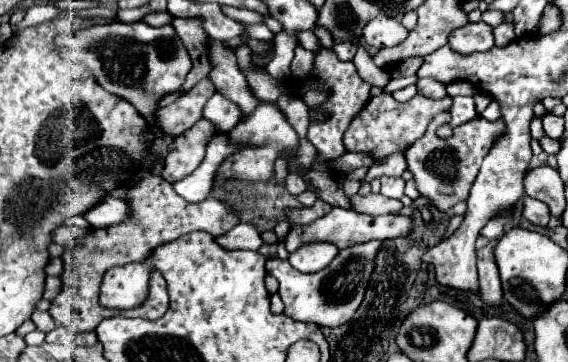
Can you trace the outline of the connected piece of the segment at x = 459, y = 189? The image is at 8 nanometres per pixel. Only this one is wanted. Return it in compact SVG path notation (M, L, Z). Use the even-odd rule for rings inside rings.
M449 113L437 115L425 135L417 139L409 149L405 149L407 169L413 173L413 179L417 183L417 191L429 199L429 205L435 207L441 213L447 213L451 207L455 207L461 201L467 201L473 179L477 177L477 171L481 167L483 157L493 147L493 141L499 139L499 135L505 131L503 121L487 121L483 117L475 117L459 127L453 129L453 135L449 139L439 139L437 129L439 125L449 123Z

